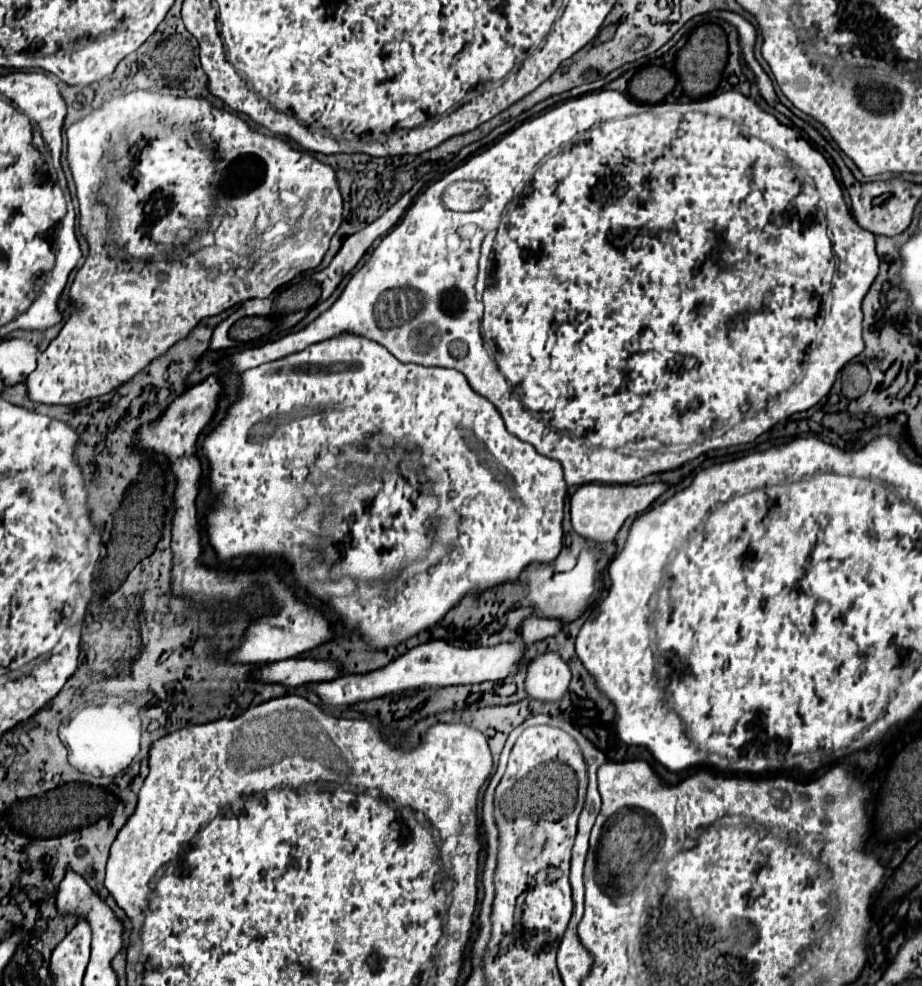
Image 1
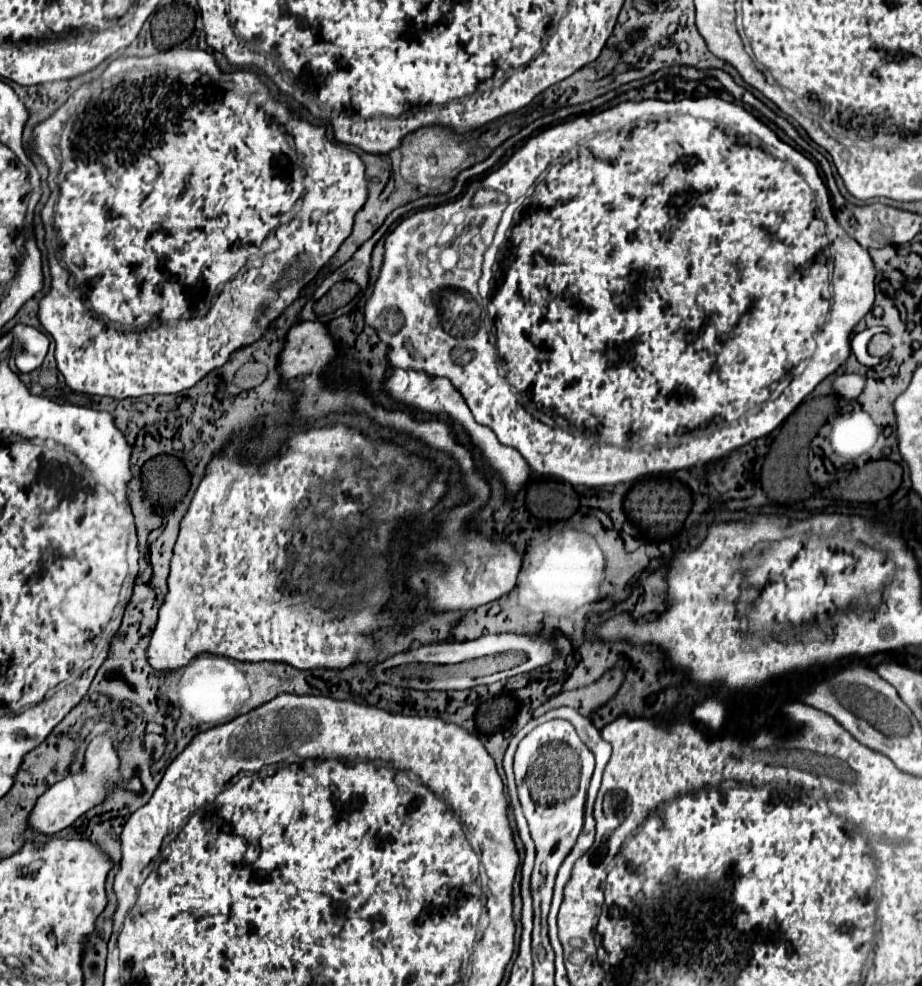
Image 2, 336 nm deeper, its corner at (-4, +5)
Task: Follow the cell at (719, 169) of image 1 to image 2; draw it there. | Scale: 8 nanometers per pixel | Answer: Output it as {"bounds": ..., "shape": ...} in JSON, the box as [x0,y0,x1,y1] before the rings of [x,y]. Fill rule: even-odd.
{"bounds":[365,97,875,487],"shape":[[[703,97],[703,99],[695,99],[695,98],[684,98],[684,99],[682,99],[682,100],[679,100],[679,101],[673,101],[673,103],[665,103],[665,101],[661,101],[661,100],[657,100],[657,99],[649,99],[649,101],[639,101],[639,103],[633,103],[633,101],[627,101],[627,103],[621,103],[621,105],[617,105],[617,107],[611,107],[611,109],[607,109],[607,111],[601,111],[601,113],[597,113],[597,115],[581,115],[581,117],[577,117],[577,119],[571,119],[571,120],[568,120],[568,121],[566,121],[566,122],[565,122],[565,123],[561,123],[561,125],[553,125],[553,127],[549,127],[549,129],[545,129],[545,131],[541,131],[541,133],[538,133],[538,134],[536,134],[536,135],[535,135],[535,137],[530,137],[530,138],[528,138],[528,139],[527,139],[527,143],[525,143],[525,145],[523,145],[523,147],[521,147],[521,149],[519,149],[519,151],[517,151],[517,153],[515,153],[515,155],[513,155],[513,157],[511,157],[511,159],[509,159],[509,161],[507,161],[507,163],[505,163],[505,165],[501,165],[501,166],[500,166],[500,167],[499,167],[499,168],[497,168],[497,169],[496,169],[496,170],[494,170],[494,171],[491,171],[491,172],[490,172],[490,173],[488,173],[488,175],[487,175],[487,177],[485,177],[485,178],[482,178],[482,179],[476,179],[476,180],[473,180],[473,181],[471,181],[471,182],[470,182],[470,184],[468,184],[468,185],[467,185],[467,188],[466,188],[466,189],[465,189],[465,192],[463,192],[463,194],[462,194],[462,196],[460,196],[460,197],[458,197],[458,198],[457,198],[457,199],[456,199],[456,200],[453,200],[453,201],[449,201],[449,202],[447,202],[447,203],[444,203],[444,204],[441,204],[441,205],[438,205],[438,206],[436,206],[436,207],[435,207],[435,209],[423,209],[423,211],[417,211],[417,213],[413,213],[413,214],[409,214],[409,215],[408,215],[408,216],[406,216],[406,217],[405,217],[405,219],[404,219],[404,218],[403,218],[403,219],[402,219],[402,220],[401,220],[401,221],[400,221],[400,222],[399,222],[399,223],[398,223],[398,225],[397,225],[397,227],[395,227],[395,231],[393,231],[393,233],[391,233],[391,235],[389,235],[389,237],[387,237],[387,241],[385,241],[385,261],[383,261],[383,267],[381,267],[381,273],[379,273],[379,279],[377,279],[377,283],[375,283],[375,287],[373,287],[373,295],[371,295],[371,299],[369,299],[369,301],[367,301],[367,305],[365,305],[365,321],[367,321],[367,323],[369,323],[369,325],[371,325],[371,327],[373,327],[373,329],[375,329],[375,331],[377,331],[377,335],[379,335],[379,337],[381,337],[381,341],[385,341],[385,343],[387,343],[387,345],[389,345],[389,349],[391,349],[391,351],[389,351],[389,361],[391,361],[391,363],[393,363],[393,365],[395,365],[395,367],[401,367],[401,369],[413,369],[413,371],[423,371],[423,373],[427,373],[427,375],[429,375],[429,377],[447,377],[447,379],[449,379],[449,381],[451,381],[451,385],[453,385],[453,387],[455,387],[455,389],[457,389],[457,391],[459,391],[459,393],[461,393],[461,395],[463,395],[463,397],[465,397],[465,403],[467,403],[467,405],[469,405],[469,409],[471,409],[471,413],[473,413],[473,417],[475,417],[475,421],[477,421],[477,423],[479,423],[479,425],[485,425],[485,427],[489,427],[489,429],[491,429],[491,431],[493,431],[493,433],[495,433],[495,435],[497,435],[497,439],[499,439],[499,441],[501,441],[501,443],[503,443],[503,445],[509,445],[509,447],[513,447],[513,449],[517,449],[517,451],[519,451],[519,453],[521,453],[521,455],[523,455],[523,459],[525,459],[525,461],[527,461],[527,465],[529,465],[529,467],[531,467],[531,469],[533,469],[533,471],[535,471],[535,473],[541,473],[541,475],[555,475],[555,477],[559,477],[559,479],[563,479],[563,481],[567,481],[567,483],[571,483],[571,485],[585,485],[585,487],[605,487],[605,485],[617,485],[617,483],[633,483],[633,481],[635,481],[635,479],[641,479],[641,477],[645,477],[645,475],[651,475],[651,473],[665,473],[665,471],[677,471],[677,469],[685,469],[685,467],[693,467],[693,465],[697,465],[697,463],[707,463],[707,461],[711,461],[711,459],[719,459],[719,457],[723,457],[723,455],[727,455],[727,453],[729,453],[729,451],[733,451],[733,449],[739,449],[739,447],[743,447],[743,445],[747,445],[747,443],[749,443],[749,441],[753,441],[753,439],[759,439],[759,437],[765,437],[765,435],[769,435],[769,433],[771,433],[771,431],[773,431],[773,429],[775,429],[775,427],[777,427],[777,425],[781,425],[781,423],[783,423],[783,421],[785,421],[785,419],[787,419],[787,415],[791,415],[791,413],[793,413],[793,409],[795,409],[795,407],[797,407],[797,405],[799,405],[799,403],[801,403],[801,399],[805,399],[805,397],[807,397],[807,395],[809,395],[809,393],[811,393],[811,391],[813,391],[813,389],[815,389],[815,385],[817,385],[817,383],[821,383],[821,381],[823,381],[823,379],[825,379],[825,377],[829,377],[829,375],[831,375],[831,373],[835,373],[835,371],[837,371],[837,367],[839,367],[839,365],[841,365],[841,363],[843,363],[843,361],[845,361],[845,359],[847,359],[847,357],[849,357],[849,353],[851,353],[851,347],[849,347],[849,333],[851,333],[851,331],[853,331],[853,327],[855,327],[855,325],[857,325],[857,323],[859,323],[859,321],[861,321],[861,319],[863,319],[863,317],[865,317],[865,315],[867,315],[867,313],[869,313],[869,311],[871,311],[871,307],[873,307],[873,299],[875,299],[875,267],[873,267],[873,261],[871,261],[871,257],[869,257],[869,253],[867,253],[867,251],[865,251],[865,249],[863,249],[863,247],[861,247],[861,245],[859,245],[859,243],[857,243],[857,241],[855,241],[855,239],[853,239],[853,237],[849,237],[849,235],[847,235],[847,233],[845,233],[845,231],[843,231],[843,229],[841,229],[841,227],[839,227],[839,225],[837,225],[837,221],[835,221],[835,217],[833,217],[833,213],[834,213],[834,210],[833,210],[833,207],[832,207],[832,205],[831,205],[831,202],[830,202],[830,194],[829,194],[829,191],[827,191],[827,187],[826,187],[826,185],[825,185],[825,183],[824,183],[824,181],[823,181],[823,179],[821,179],[821,177],[819,177],[819,173],[817,173],[817,165],[816,165],[816,164],[815,164],[815,163],[814,163],[814,162],[813,162],[813,161],[809,161],[809,158],[808,158],[808,157],[805,157],[805,155],[801,155],[801,153],[799,153],[799,151],[795,151],[795,149],[793,149],[793,147],[789,147],[789,145],[787,145],[787,143],[783,143],[783,141],[779,141],[779,137],[777,137],[777,135],[775,135],[775,133],[773,133],[773,131],[771,131],[771,129],[769,129],[769,127],[767,127],[767,125],[765,125],[765,123],[761,123],[761,121],[759,121],[759,119],[755,119],[755,117],[753,117],[753,115],[751,115],[751,113],[747,113],[747,111],[745,111],[745,109],[743,109],[743,107],[741,107],[741,105],[737,105],[737,103],[727,103],[727,101],[723,101],[723,99],[719,99],[719,97]],[[795,163],[797,163],[797,165],[795,165]],[[546,168],[547,168],[547,175],[545,175],[545,177],[543,177],[543,181],[541,181],[541,183],[539,183],[539,181],[537,181],[537,179],[538,179],[538,177],[539,177],[539,175],[541,175],[541,173],[543,173],[543,171],[544,171],[544,170],[545,170],[545,169],[546,169]],[[536,181],[537,181],[537,185],[535,185],[535,183],[536,183]],[[807,181],[809,181],[809,183],[807,183]],[[534,185],[535,185],[535,190],[534,190],[534,192],[533,192],[533,194],[532,194],[532,196],[531,196],[531,197],[530,197],[530,199],[529,199],[529,204],[528,204],[528,206],[527,206],[527,207],[526,207],[526,209],[525,209],[525,210],[524,210],[524,213],[522,213],[522,214],[521,214],[521,217],[520,217],[520,220],[519,220],[519,221],[518,221],[518,222],[517,222],[517,223],[516,223],[516,224],[514,224],[514,225],[513,225],[513,223],[514,223],[514,214],[515,214],[515,213],[516,213],[516,212],[517,212],[517,210],[521,210],[521,209],[523,209],[523,207],[524,207],[524,206],[525,206],[525,205],[526,205],[526,202],[527,202],[527,201],[526,201],[526,199],[527,199],[527,197],[528,197],[528,193],[529,193],[529,191],[530,191],[530,189],[531,189],[531,187],[532,187],[532,186],[534,186]],[[815,193],[817,193],[817,201],[815,201]],[[519,197],[520,197],[520,198],[519,198]],[[515,199],[517,199],[517,200],[515,200]],[[509,201],[511,201],[511,203],[509,203]],[[512,201],[514,201],[514,202],[512,202]],[[470,203],[471,203],[471,206],[470,206]],[[467,205],[469,205],[469,208],[468,208],[468,207],[467,207]],[[506,211],[507,211],[507,212],[506,212]],[[508,212],[509,212],[509,213],[508,213]],[[501,213],[503,213],[503,214],[502,214],[502,217],[501,217]],[[523,214],[528,214],[528,215],[524,215],[524,216],[523,216]],[[461,216],[463,216],[463,217],[464,217],[464,220],[465,220],[465,221],[463,221],[463,223],[462,223],[462,221],[461,221]],[[483,217],[485,217],[485,219],[483,219]],[[489,217],[493,217],[493,219],[489,219]],[[823,217],[825,217],[825,219],[823,219]],[[499,219],[501,219],[501,220],[500,220],[500,222],[499,222]],[[463,225],[467,225],[467,227],[465,227],[465,229],[463,229],[463,231],[461,231],[461,227],[463,227]],[[497,225],[498,225],[498,226],[497,226]],[[512,225],[513,225],[513,227],[512,227]],[[511,227],[512,227],[512,228],[511,228]],[[510,228],[511,228],[511,236],[510,236],[510,238],[509,238],[509,239],[508,239],[508,238],[507,238],[507,237],[508,237],[508,233],[509,233],[509,232],[508,232],[508,231],[510,231]],[[495,229],[496,229],[496,232],[495,232]],[[497,229],[505,229],[505,239],[503,239],[503,241],[501,241],[501,243],[499,243],[499,248],[500,248],[500,246],[501,246],[501,245],[502,245],[502,244],[504,244],[504,243],[505,243],[505,242],[506,242],[506,243],[505,243],[505,246],[507,246],[507,245],[508,245],[508,246],[510,246],[510,247],[502,247],[502,248],[501,248],[501,253],[500,253],[500,254],[501,254],[501,256],[500,256],[500,258],[499,258],[499,260],[498,260],[498,261],[497,261],[497,264],[498,264],[498,267],[499,267],[499,269],[500,269],[500,268],[502,268],[502,267],[503,267],[503,268],[508,268],[508,270],[509,270],[509,273],[507,273],[507,275],[505,275],[505,293],[495,293],[495,295],[493,295],[493,299],[491,299],[491,317],[493,317],[493,325],[495,325],[495,341],[493,341],[493,339],[489,339],[489,335],[475,335],[475,337],[473,337],[473,333],[487,333],[487,331],[485,331],[485,329],[483,329],[483,325],[463,325],[463,323],[475,323],[475,319],[477,319],[477,315],[479,315],[479,305],[477,305],[477,307],[473,307],[473,309],[471,309],[471,303],[453,303],[453,291],[459,291],[459,289],[465,289],[465,293],[469,293],[469,294],[470,294],[470,295],[471,295],[471,296],[472,296],[472,297],[475,297],[475,296],[476,296],[476,295],[477,295],[477,294],[478,294],[478,284],[477,284],[477,283],[478,283],[478,281],[479,281],[479,278],[480,278],[480,277],[481,277],[481,274],[482,274],[482,264],[483,264],[483,253],[485,253],[485,251],[487,251],[487,247],[489,247],[489,245],[492,245],[492,244],[493,244],[493,243],[495,243],[495,239],[497,239],[497,237],[495,237],[495,235],[497,235]],[[446,233],[448,233],[448,234],[446,234]],[[451,233],[453,233],[453,234],[451,234]],[[491,235],[494,235],[494,238],[493,238],[493,237],[491,237]],[[506,236],[507,236],[507,237],[506,237]],[[439,239],[440,239],[440,241],[439,241]],[[491,239],[493,239],[493,241],[492,241],[492,243],[491,243]],[[507,239],[508,239],[508,240],[507,240]],[[435,243],[437,243],[437,245],[435,245]],[[433,245],[435,245],[435,247],[433,247]],[[429,247],[431,247],[431,251],[429,251]],[[429,259],[431,259],[431,261],[429,261]],[[500,262],[506,262],[506,263],[500,263]],[[441,265],[443,265],[443,267],[441,267]],[[445,269],[447,269],[447,271],[445,271]],[[829,269],[831,269],[831,271],[833,271],[833,277],[831,277],[831,285],[829,285]],[[527,271],[529,271],[529,273],[527,273]],[[527,275],[529,275],[529,283],[527,283]],[[445,285],[449,285],[449,289],[445,289]],[[523,285],[525,285],[525,287],[523,287]],[[437,289],[441,289],[441,291],[439,291],[439,293],[435,293],[435,291],[437,291]],[[433,293],[435,293],[435,305],[433,305]],[[517,301],[519,301],[519,309],[515,309],[515,307],[517,307]],[[437,309],[439,309],[439,315],[441,315],[441,317],[437,317]],[[469,309],[471,309],[471,311],[473,311],[473,313],[469,313]],[[493,313],[495,313],[495,315],[493,315]],[[441,327],[443,327],[443,329],[445,329],[445,331],[443,331],[443,329],[441,329]],[[449,333],[453,333],[453,337],[451,337],[451,335],[449,335]],[[457,337],[461,337],[461,339],[457,339]],[[467,337],[469,337],[469,339],[467,339]],[[815,341],[817,341],[817,345],[815,345]],[[499,369],[501,369],[501,371],[503,371],[503,373],[501,373],[501,371],[499,371]],[[569,431],[571,431],[571,433],[573,433],[573,435],[577,435],[577,437],[569,437]],[[695,435],[699,435],[699,437],[697,437],[697,441],[693,441],[693,437],[695,437]],[[687,437],[691,437],[691,439],[689,439],[689,441],[687,441]],[[619,441],[621,441],[621,443],[619,443]]]}

